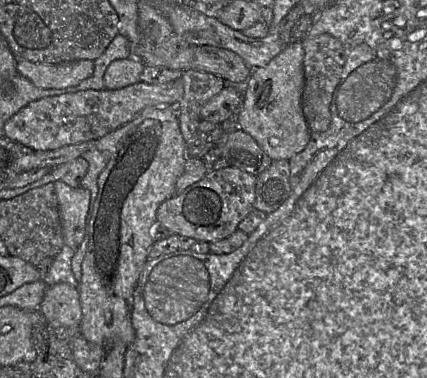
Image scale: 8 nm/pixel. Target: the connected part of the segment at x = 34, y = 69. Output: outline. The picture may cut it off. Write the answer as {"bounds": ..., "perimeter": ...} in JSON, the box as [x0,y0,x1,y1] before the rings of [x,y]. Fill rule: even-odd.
{"bounds":[16,60,94,89],"perimeter":[[[18,60],[16,69],[18,74],[39,88],[63,89],[76,86],[90,77],[93,74],[94,62],[92,60],[79,60],[58,65],[46,65]]]}

